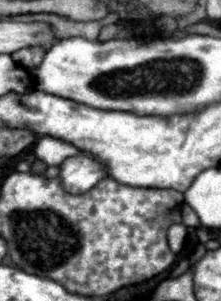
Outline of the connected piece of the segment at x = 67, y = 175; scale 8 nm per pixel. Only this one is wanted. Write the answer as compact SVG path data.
M82 152L78 156L66 158L60 164L58 176L60 176L60 184L66 192L84 194L106 176L106 170L98 160L94 160L86 152Z

